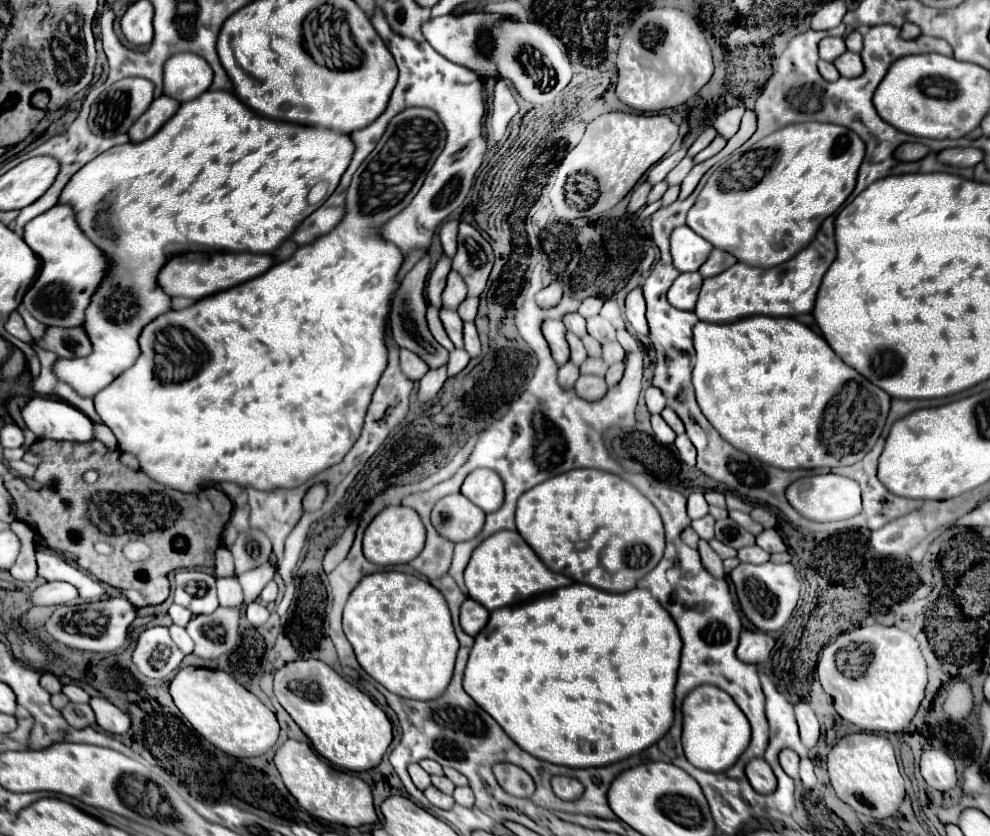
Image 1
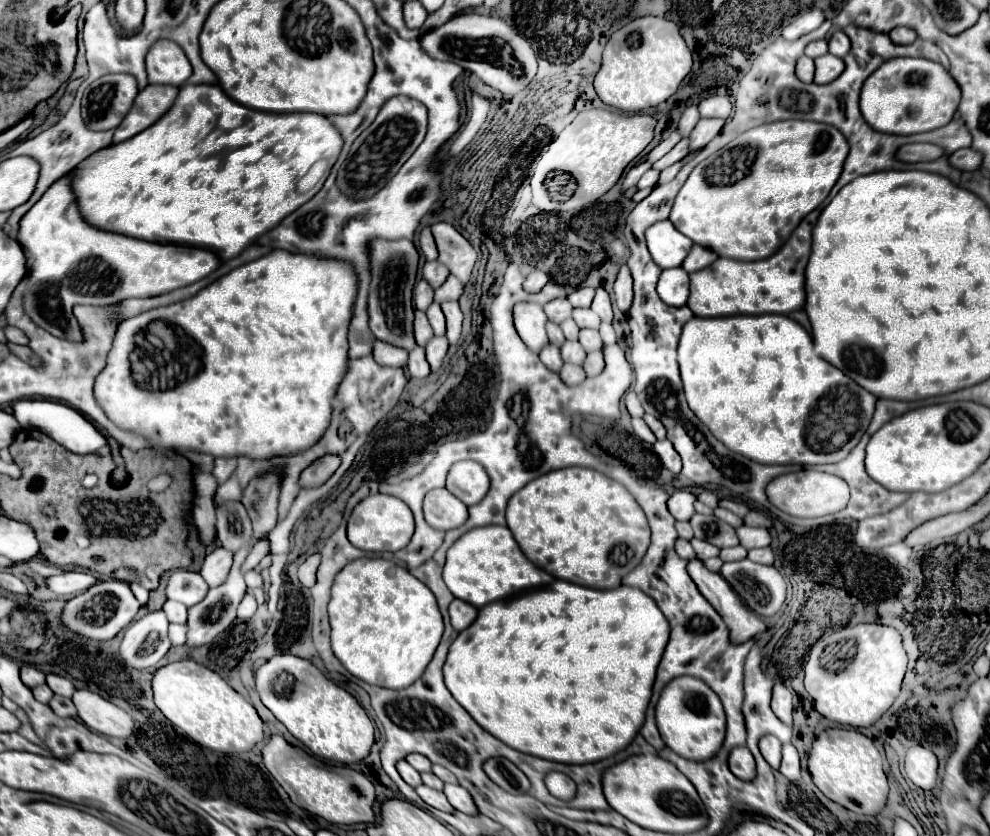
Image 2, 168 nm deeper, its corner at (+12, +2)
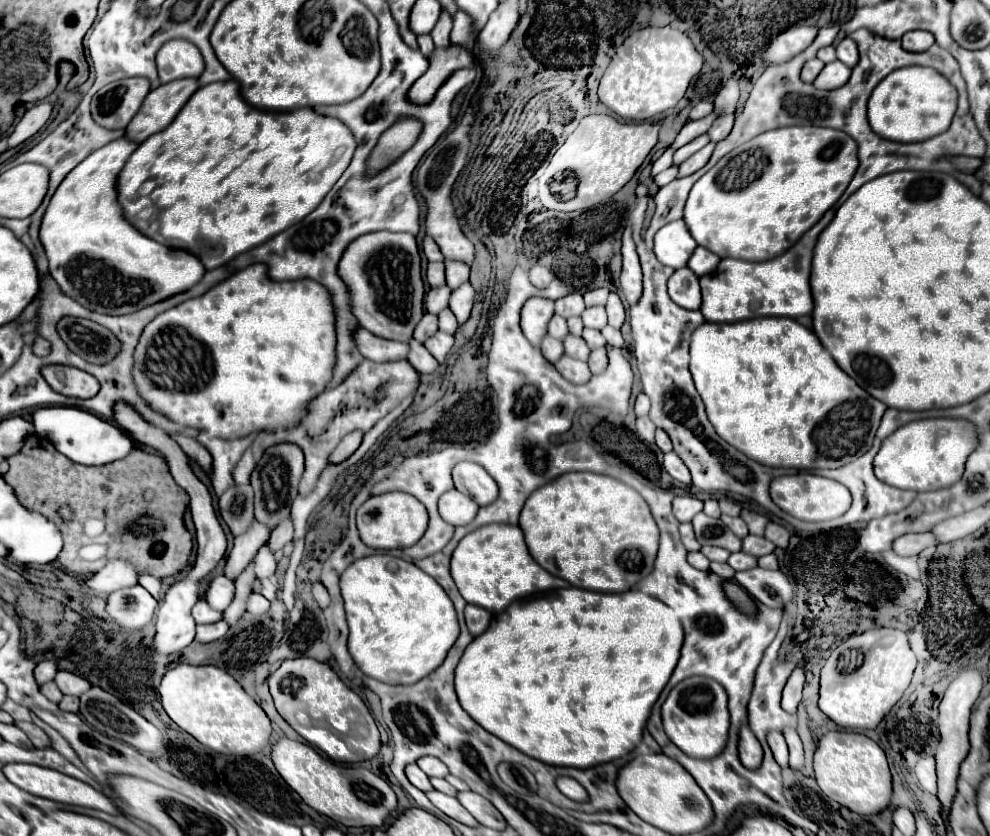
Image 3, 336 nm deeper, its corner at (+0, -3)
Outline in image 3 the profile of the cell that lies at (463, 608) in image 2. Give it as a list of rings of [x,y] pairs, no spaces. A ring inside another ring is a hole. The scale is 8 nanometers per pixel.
[[[466,604],[466,608],[464,608],[464,618],[466,618],[466,626],[468,626],[470,634],[472,634],[472,636],[480,636],[480,634],[488,628],[488,624],[490,624],[490,620],[492,620],[492,614],[490,614],[488,610],[480,608],[480,606]]]

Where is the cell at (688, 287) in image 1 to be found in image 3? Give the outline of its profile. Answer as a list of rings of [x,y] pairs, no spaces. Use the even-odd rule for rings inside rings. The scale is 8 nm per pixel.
[[[690,268],[676,270],[668,280],[668,294],[678,306],[686,310],[698,310],[702,300],[698,276]]]

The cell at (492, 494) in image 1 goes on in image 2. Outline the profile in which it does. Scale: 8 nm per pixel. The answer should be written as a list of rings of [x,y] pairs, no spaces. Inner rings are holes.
[[[458,461],[448,471],[446,489],[462,499],[468,507],[482,501],[490,489],[490,477],[476,461]]]

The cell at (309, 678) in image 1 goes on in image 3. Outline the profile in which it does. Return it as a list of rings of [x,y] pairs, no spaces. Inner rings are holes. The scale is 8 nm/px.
[[[306,656],[284,660],[280,668],[268,678],[268,686],[280,716],[304,740],[320,748],[330,760],[356,764],[378,754],[382,746],[380,732],[368,706],[338,678],[338,674],[328,664]]]

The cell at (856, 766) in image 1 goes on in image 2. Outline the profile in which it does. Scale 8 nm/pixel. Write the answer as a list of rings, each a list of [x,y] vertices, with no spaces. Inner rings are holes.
[[[834,727],[822,731],[808,753],[808,771],[814,785],[838,805],[862,815],[882,811],[882,757],[874,743],[856,729]]]

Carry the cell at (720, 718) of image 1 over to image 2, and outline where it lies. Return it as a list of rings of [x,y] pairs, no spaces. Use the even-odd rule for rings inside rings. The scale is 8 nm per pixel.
[[[676,677],[672,679],[656,705],[656,725],[664,743],[678,755],[694,761],[706,761],[722,747],[722,737],[726,733],[726,715],[720,697],[696,677]]]

